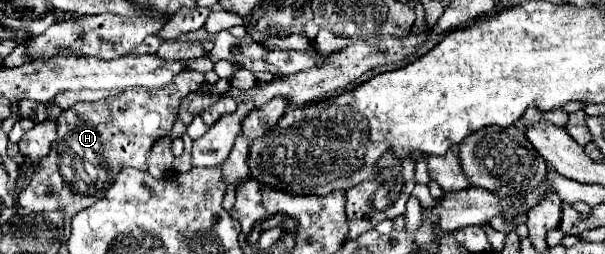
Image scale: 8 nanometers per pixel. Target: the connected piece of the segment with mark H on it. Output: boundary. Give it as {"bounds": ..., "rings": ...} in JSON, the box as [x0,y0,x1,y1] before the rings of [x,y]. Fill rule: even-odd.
{"bounds":[18,70,206,236],"rings":[[[184,70],[184,74],[178,74],[178,78],[164,88],[138,88],[138,92],[126,92],[124,98],[128,106],[118,108],[102,102],[76,102],[58,118],[58,138],[56,142],[52,142],[48,158],[44,158],[44,162],[40,162],[40,166],[36,168],[32,182],[22,188],[18,198],[18,214],[32,216],[36,212],[62,210],[64,236],[68,236],[72,216],[88,208],[90,202],[96,200],[94,194],[104,188],[102,184],[96,186],[84,182],[102,182],[102,178],[108,178],[110,174],[114,176],[114,170],[110,172],[100,166],[116,166],[116,174],[122,170],[122,166],[146,170],[146,152],[152,148],[156,138],[166,136],[172,130],[174,122],[178,120],[180,100],[192,90],[198,90],[198,86],[202,86],[204,82],[206,78],[202,72]],[[82,166],[96,166],[96,170],[82,170]],[[48,186],[54,192],[52,200],[50,196],[46,196]]]}

